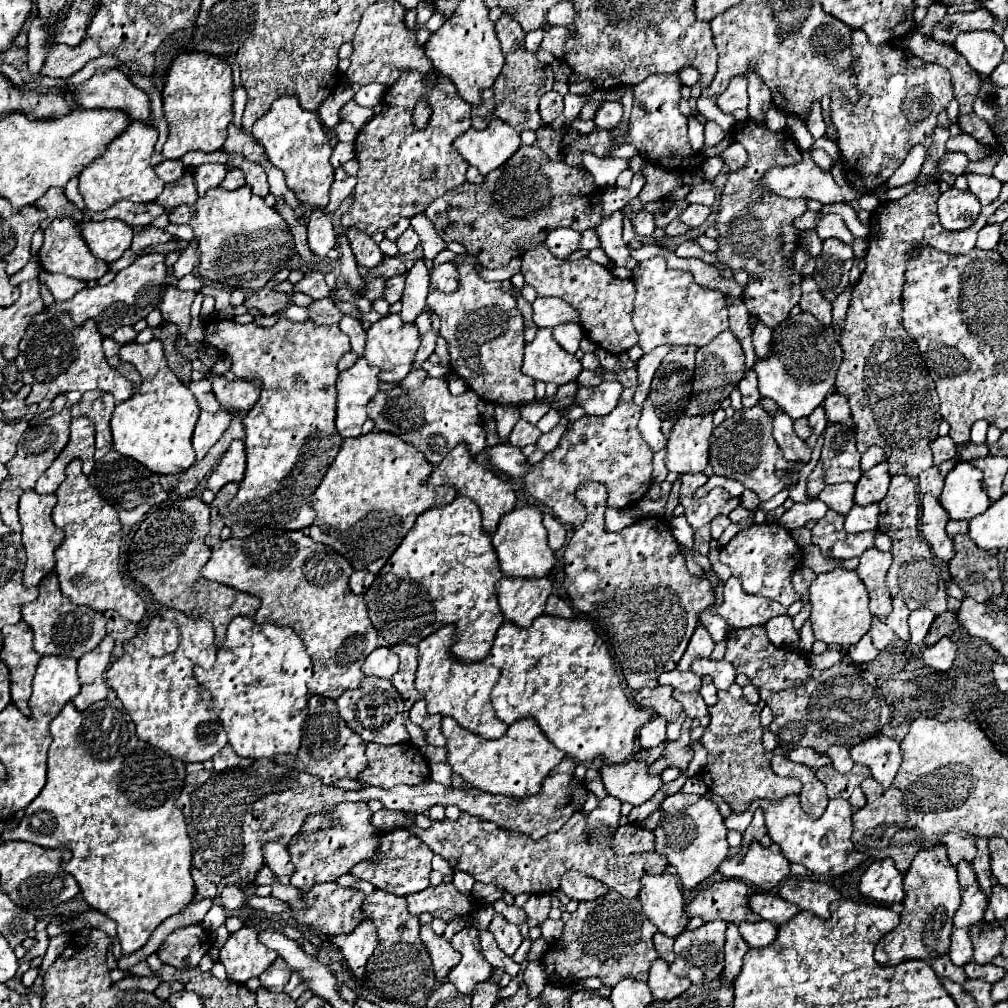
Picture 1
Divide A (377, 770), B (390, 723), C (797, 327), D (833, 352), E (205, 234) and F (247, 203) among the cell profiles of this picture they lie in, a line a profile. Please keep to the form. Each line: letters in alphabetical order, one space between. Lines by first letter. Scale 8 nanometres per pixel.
A
B
C D
E F

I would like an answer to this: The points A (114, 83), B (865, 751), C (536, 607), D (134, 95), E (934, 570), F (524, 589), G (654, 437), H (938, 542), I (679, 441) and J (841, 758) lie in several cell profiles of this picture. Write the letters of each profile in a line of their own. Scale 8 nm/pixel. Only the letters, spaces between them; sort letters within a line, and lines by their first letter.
A D
B
C F
E
G
H
I
J

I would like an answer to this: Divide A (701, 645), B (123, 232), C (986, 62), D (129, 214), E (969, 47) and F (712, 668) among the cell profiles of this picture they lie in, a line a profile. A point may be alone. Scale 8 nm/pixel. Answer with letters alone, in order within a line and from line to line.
A
B
C E
D
F

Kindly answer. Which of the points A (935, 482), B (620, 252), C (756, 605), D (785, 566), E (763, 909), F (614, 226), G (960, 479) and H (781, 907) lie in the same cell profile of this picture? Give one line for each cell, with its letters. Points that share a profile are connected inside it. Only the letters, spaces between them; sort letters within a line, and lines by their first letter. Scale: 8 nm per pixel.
A
B F
C
D
E H
G

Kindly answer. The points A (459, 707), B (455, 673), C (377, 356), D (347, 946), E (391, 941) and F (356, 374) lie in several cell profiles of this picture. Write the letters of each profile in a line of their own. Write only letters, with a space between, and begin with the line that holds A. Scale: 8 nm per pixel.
A B
C
D
E
F

